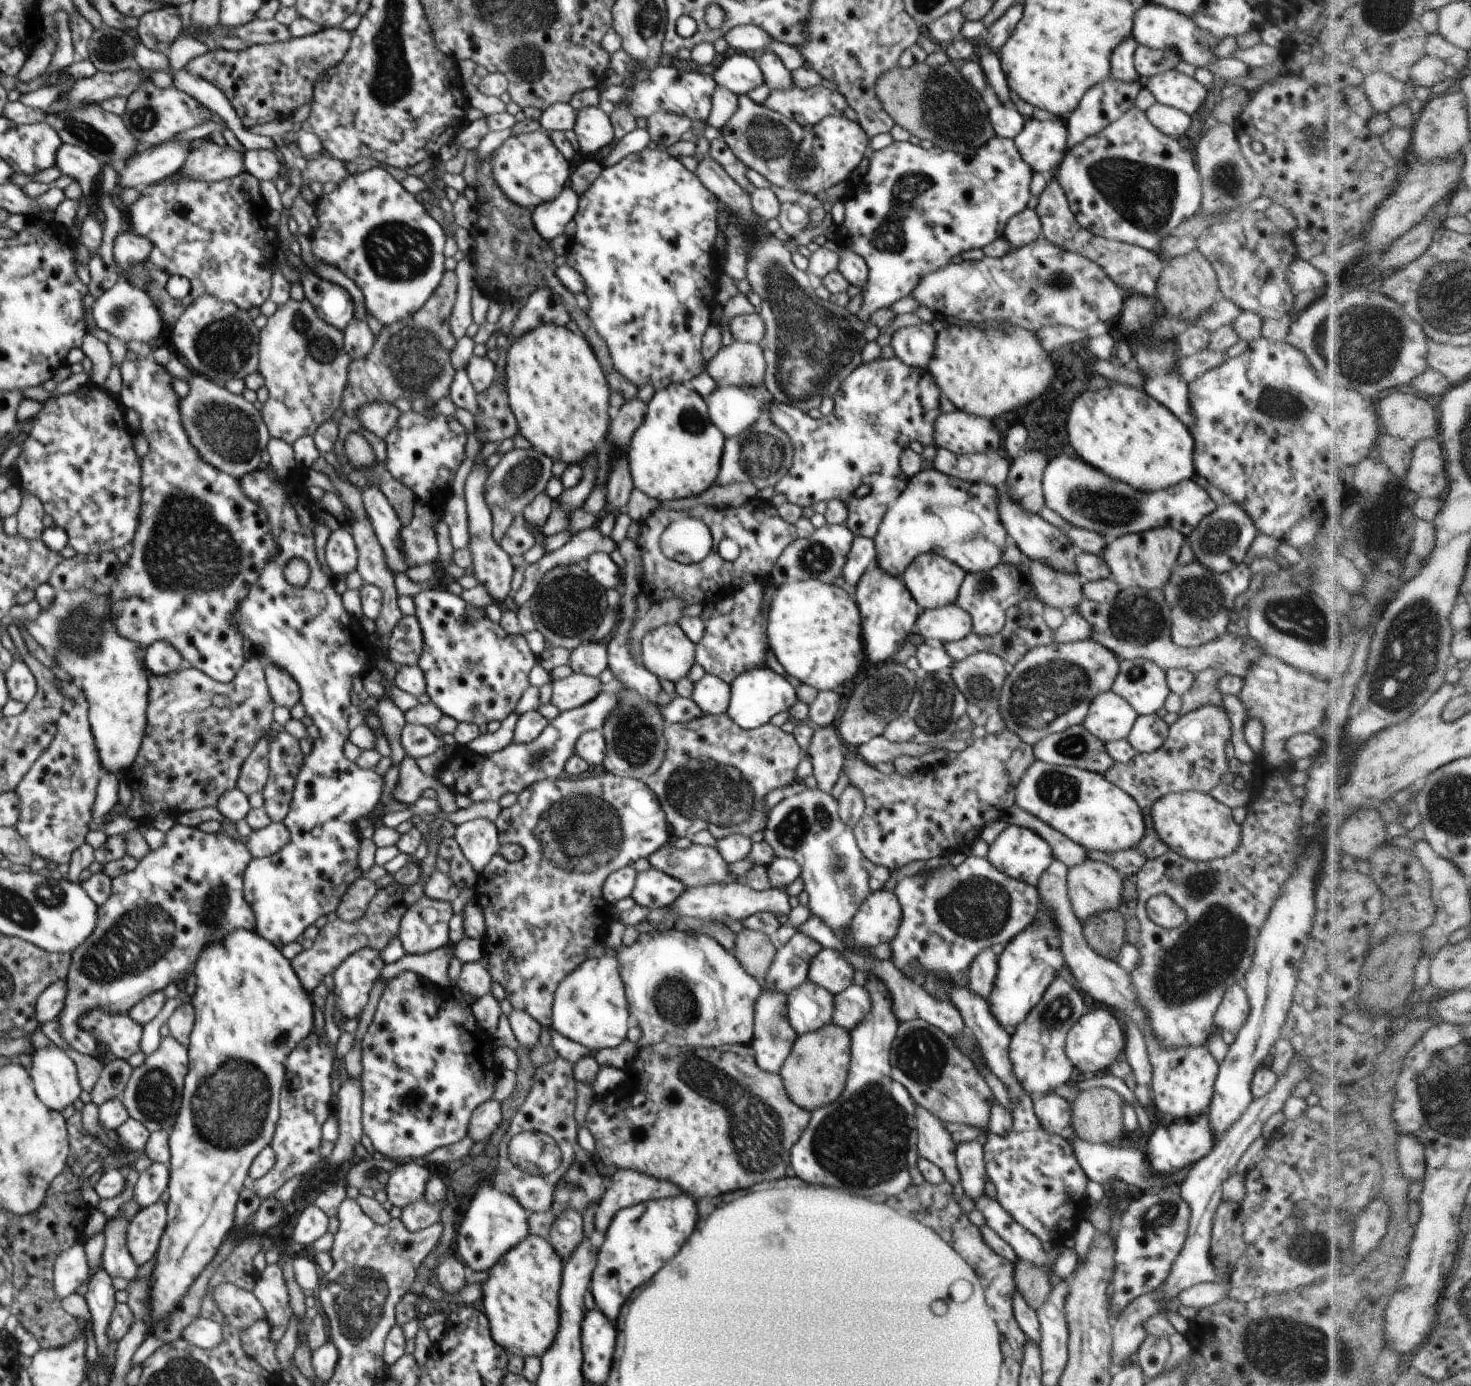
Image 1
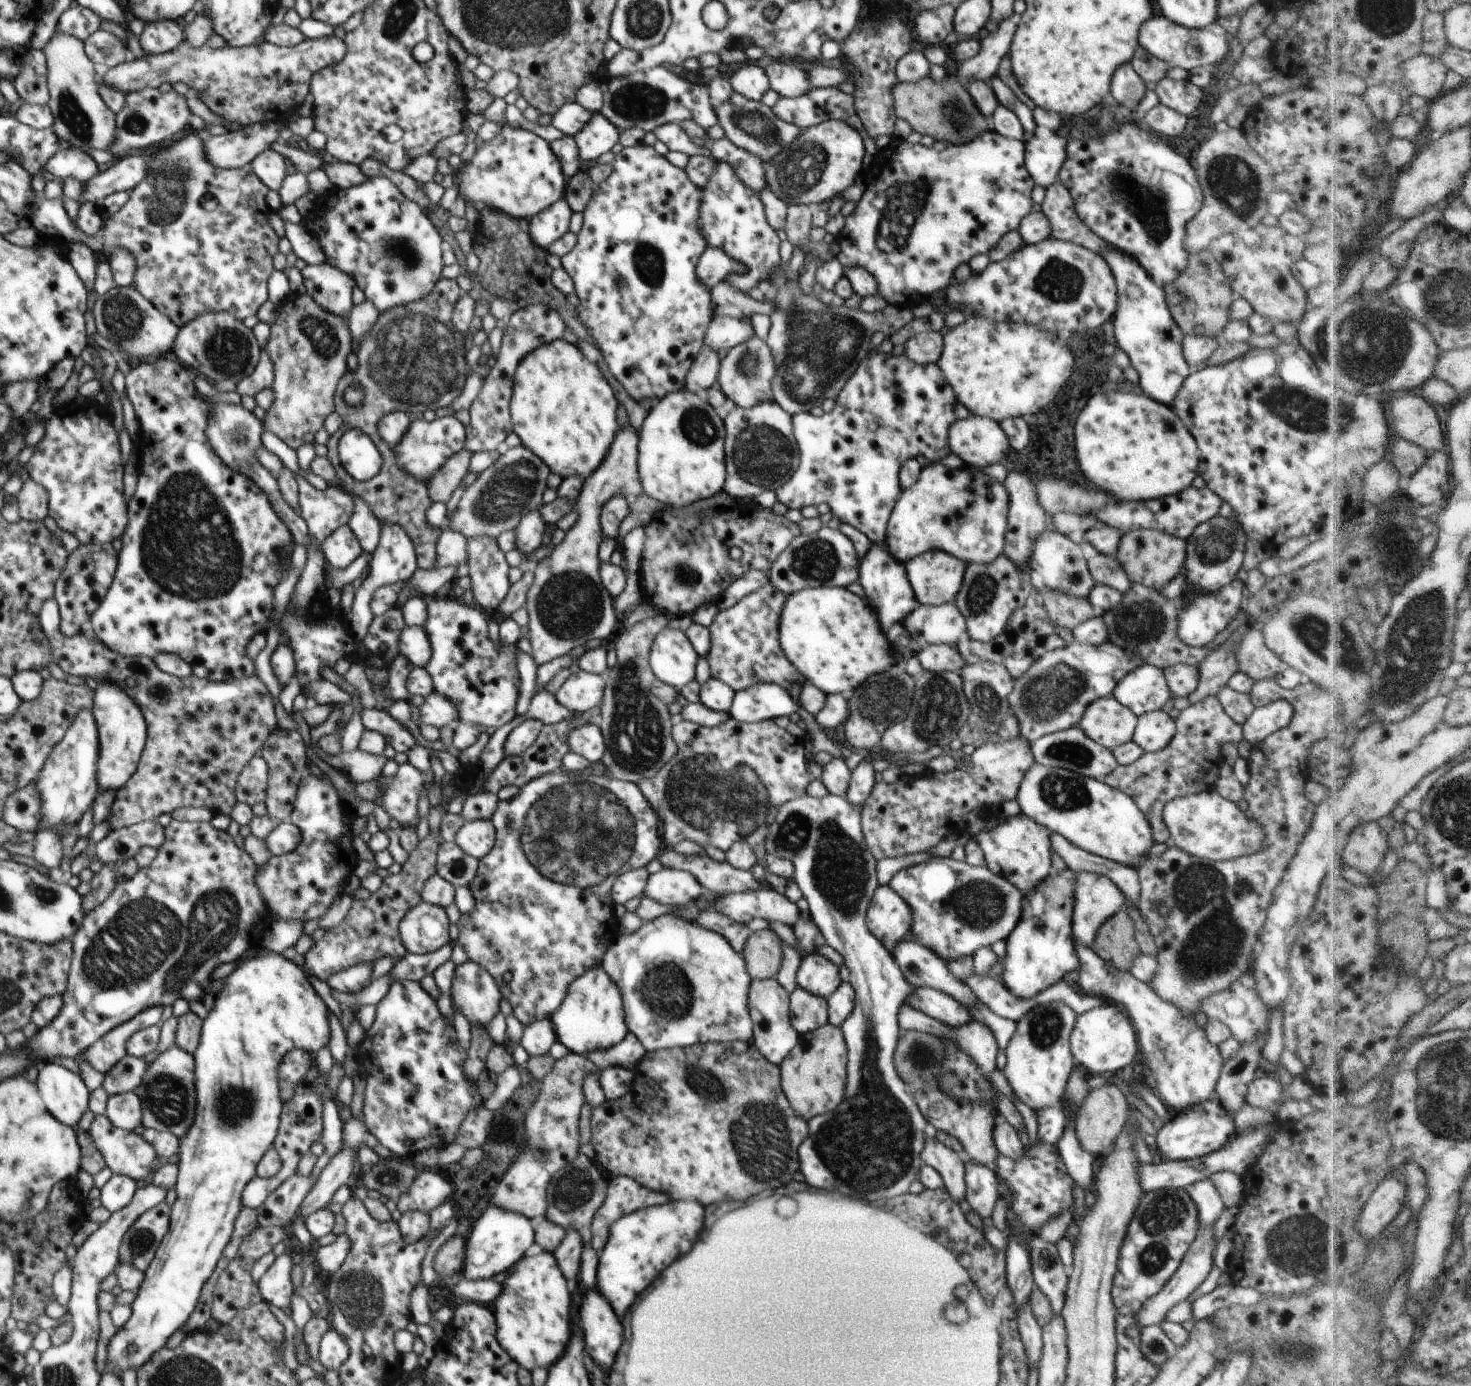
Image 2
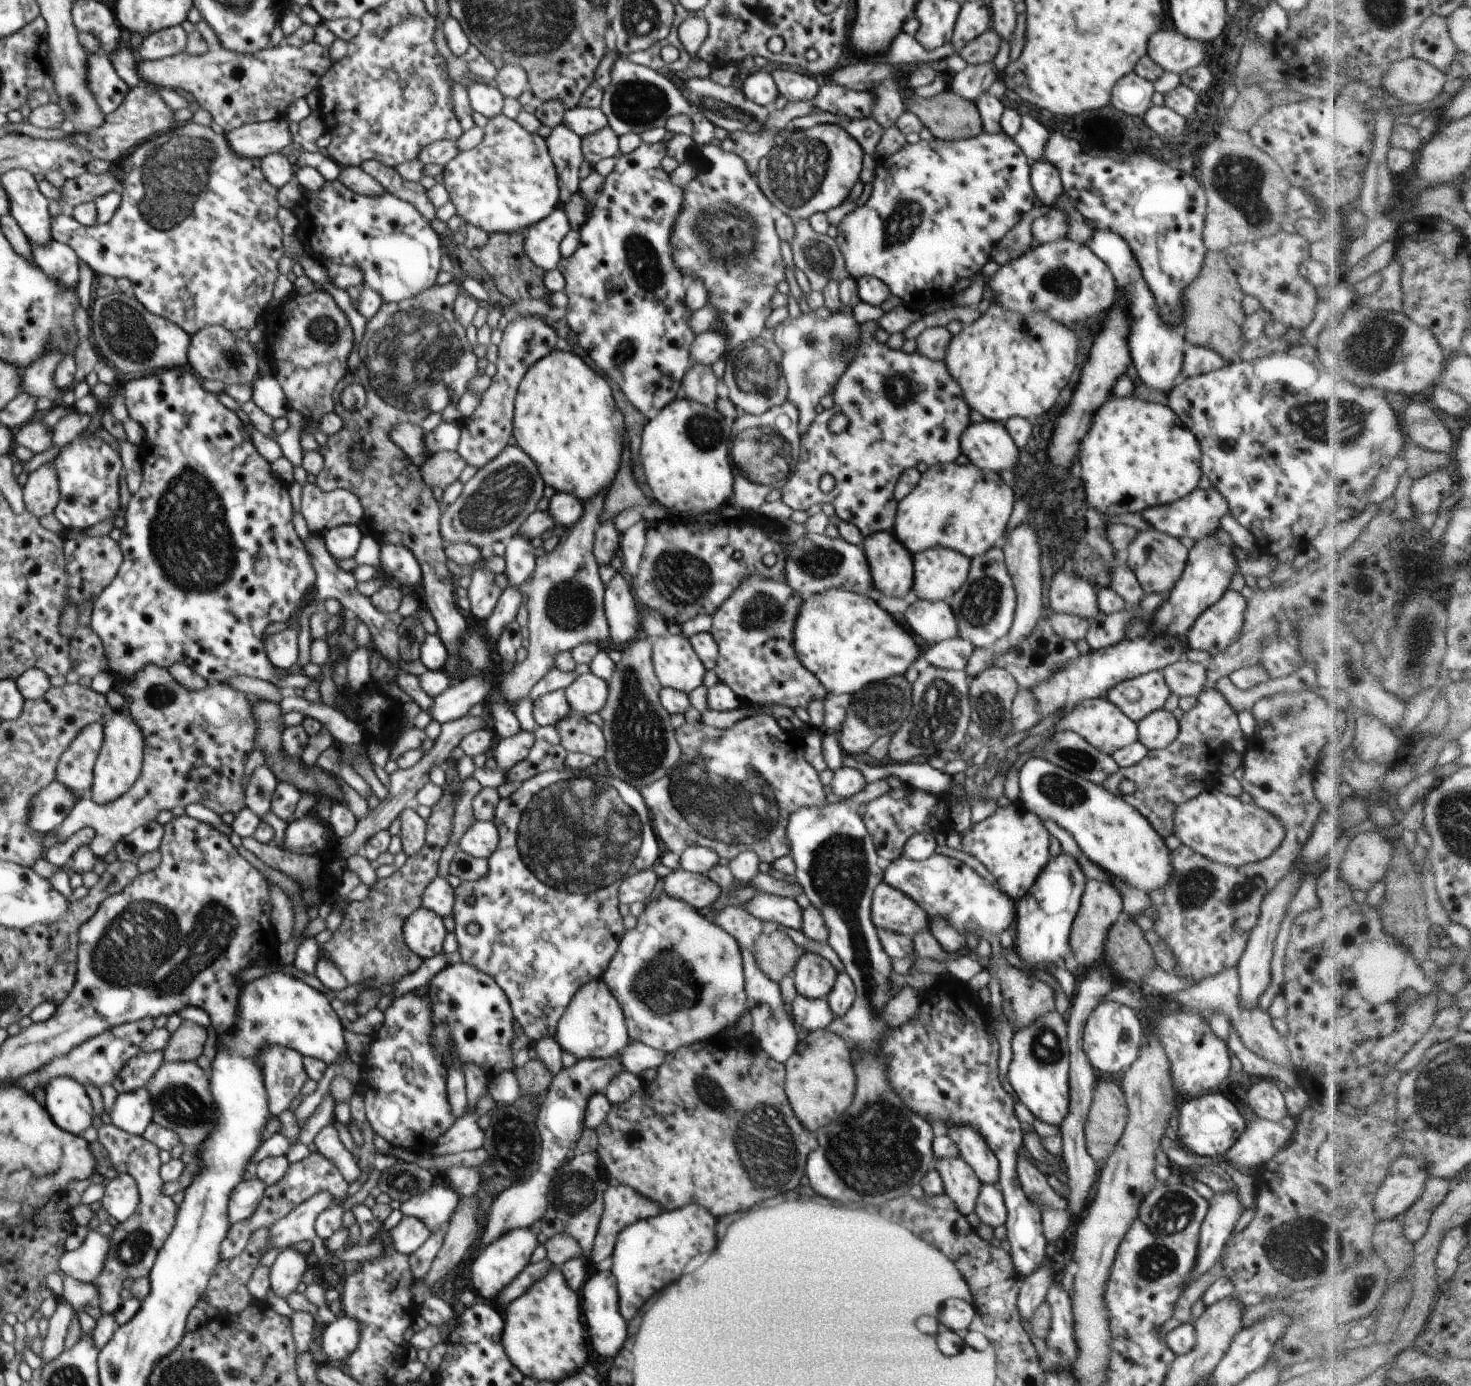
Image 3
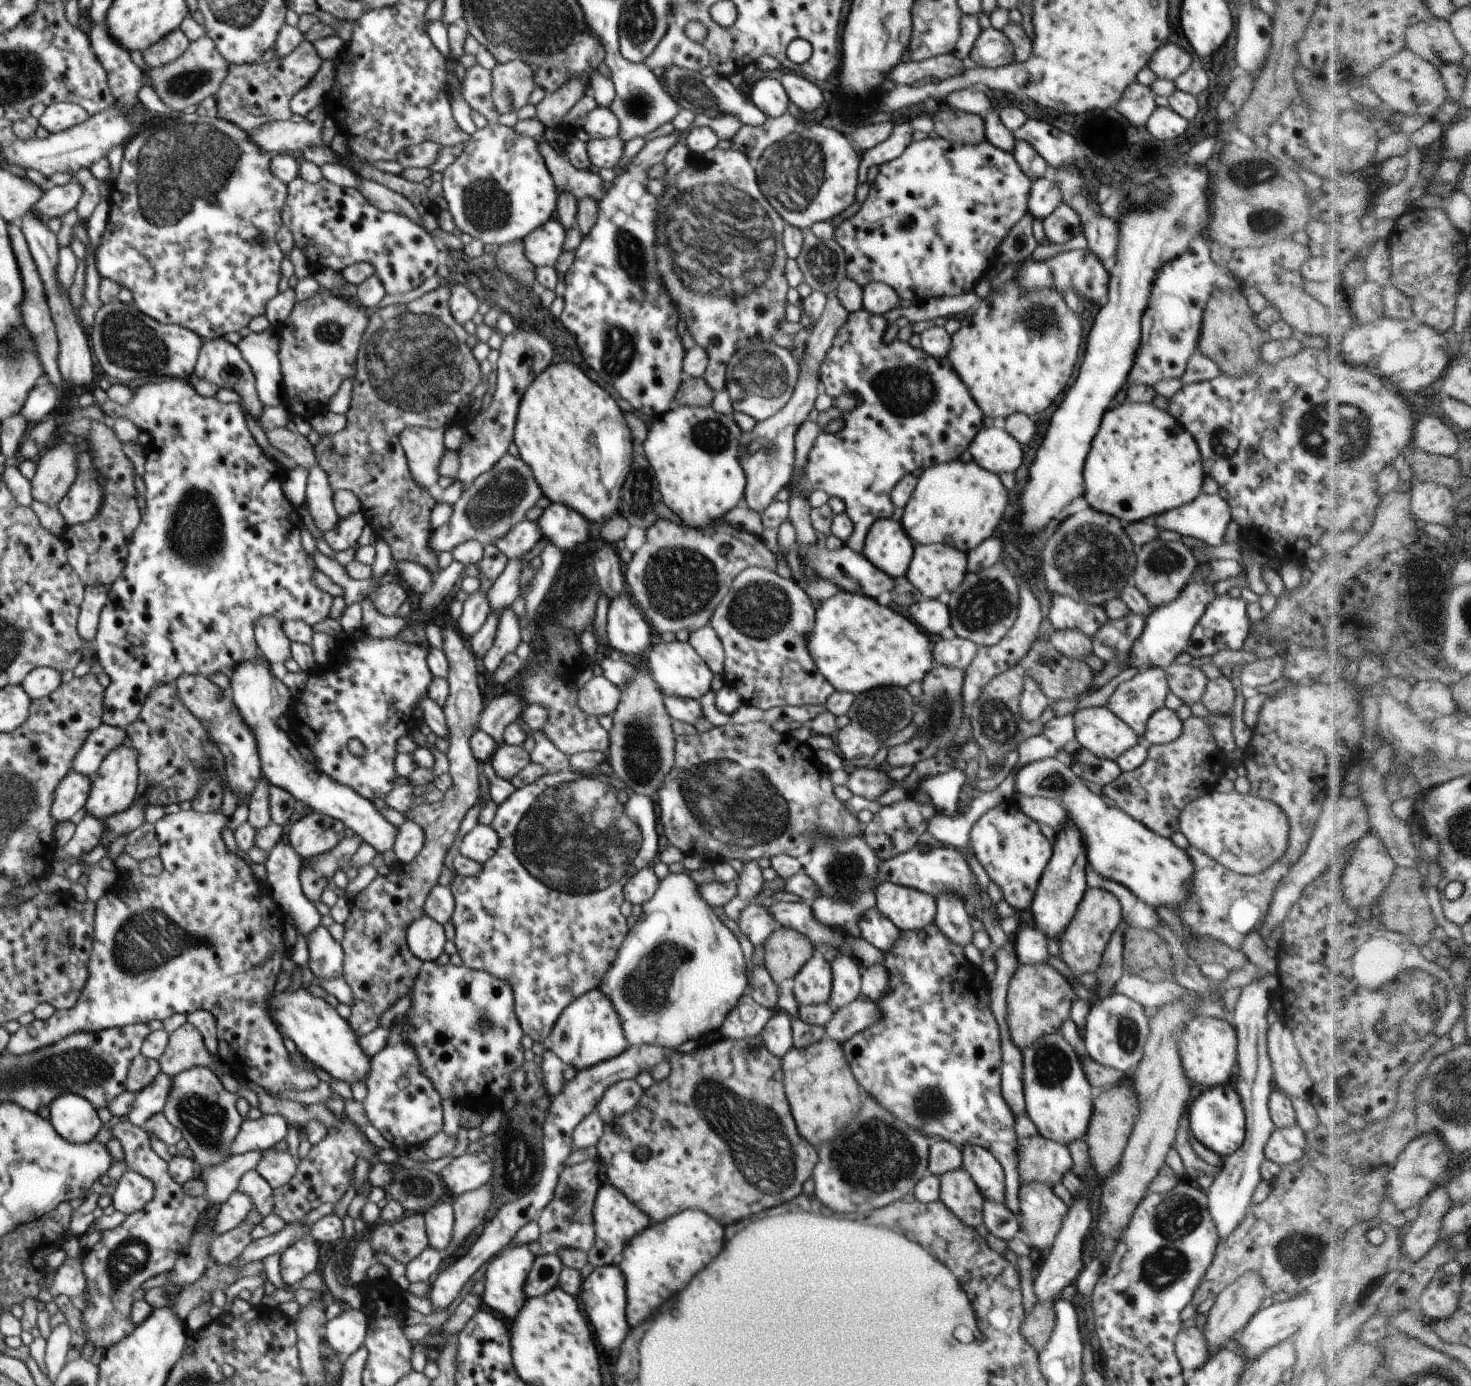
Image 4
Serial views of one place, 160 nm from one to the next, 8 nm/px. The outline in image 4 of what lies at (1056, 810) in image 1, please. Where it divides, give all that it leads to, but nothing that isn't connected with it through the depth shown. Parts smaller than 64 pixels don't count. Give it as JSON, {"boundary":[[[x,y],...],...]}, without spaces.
{"boundary":[[[1043,758],[1021,766],[1014,777],[1014,784],[1020,794],[1029,797],[1063,798],[1068,820],[1079,828],[1083,836],[1088,866],[1100,876],[1119,882],[1129,888],[1138,900],[1155,909],[1168,907],[1176,911],[1191,896],[1195,866],[1187,850],[1176,846],[1170,838],[1152,832],[1147,826],[1109,802],[1099,791],[1076,776],[1063,758]]]}

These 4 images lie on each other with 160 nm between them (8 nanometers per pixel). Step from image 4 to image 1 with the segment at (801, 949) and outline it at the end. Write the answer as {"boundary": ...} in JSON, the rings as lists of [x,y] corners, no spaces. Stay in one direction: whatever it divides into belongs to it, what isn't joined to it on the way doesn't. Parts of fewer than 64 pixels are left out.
{"boundary":[[[750,929],[737,934],[732,950],[744,970],[761,983],[775,959],[776,951],[767,934]]]}

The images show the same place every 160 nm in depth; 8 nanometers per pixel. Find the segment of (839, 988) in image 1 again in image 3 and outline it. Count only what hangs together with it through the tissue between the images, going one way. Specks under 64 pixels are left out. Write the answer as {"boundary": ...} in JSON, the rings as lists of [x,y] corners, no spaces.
{"boundary":[[[806,951],[797,960],[791,975],[798,995],[809,999],[826,999],[837,973],[827,959]]]}

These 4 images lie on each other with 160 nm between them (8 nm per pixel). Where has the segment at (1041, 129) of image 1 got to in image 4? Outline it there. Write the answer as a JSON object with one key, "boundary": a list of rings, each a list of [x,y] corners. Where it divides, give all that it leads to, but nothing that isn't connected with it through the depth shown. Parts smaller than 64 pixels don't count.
{"boundary":[[[1045,177],[1033,180],[1028,199],[1028,210],[1033,218],[1044,220],[1063,202],[1063,198],[1055,182]]]}

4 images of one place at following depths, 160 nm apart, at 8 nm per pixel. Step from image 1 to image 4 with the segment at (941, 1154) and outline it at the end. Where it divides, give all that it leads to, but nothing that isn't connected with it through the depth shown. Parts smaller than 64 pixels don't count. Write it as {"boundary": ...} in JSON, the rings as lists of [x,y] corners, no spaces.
{"boundary":[[[964,1168],[940,1176],[939,1200],[966,1226],[976,1229],[983,1223],[984,1198]]]}

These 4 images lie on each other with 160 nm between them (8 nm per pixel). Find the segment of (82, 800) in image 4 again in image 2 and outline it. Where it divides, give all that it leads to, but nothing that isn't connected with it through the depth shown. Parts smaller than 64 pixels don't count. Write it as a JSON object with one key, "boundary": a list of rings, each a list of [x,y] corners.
{"boundary":[[[30,784],[8,798],[4,820],[20,832],[30,831],[36,834],[41,830],[42,806],[41,792],[36,785]]]}

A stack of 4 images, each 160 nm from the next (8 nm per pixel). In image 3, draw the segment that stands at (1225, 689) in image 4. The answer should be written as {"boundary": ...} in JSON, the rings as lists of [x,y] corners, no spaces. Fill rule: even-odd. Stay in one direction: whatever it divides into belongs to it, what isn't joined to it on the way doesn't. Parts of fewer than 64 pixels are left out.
{"boundary":[[[1215,687],[1204,689],[1197,696],[1197,703],[1194,708],[1186,711],[1179,721],[1179,733],[1172,744],[1163,749],[1148,750],[1146,756],[1139,760],[1135,765],[1119,768],[1114,774],[1111,774],[1101,785],[1113,795],[1124,799],[1130,806],[1133,806],[1142,816],[1148,819],[1148,822],[1154,827],[1154,830],[1165,839],[1174,834],[1175,826],[1173,823],[1174,811],[1177,806],[1183,802],[1188,802],[1191,798],[1198,796],[1202,791],[1213,790],[1218,787],[1220,774],[1216,770],[1221,770],[1221,759],[1218,755],[1222,748],[1232,746],[1232,750],[1244,754],[1249,742],[1243,730],[1239,725],[1239,718],[1233,706],[1224,698],[1224,695]],[[1122,780],[1132,780],[1136,784],[1136,791],[1130,795],[1123,795],[1118,789]]]}

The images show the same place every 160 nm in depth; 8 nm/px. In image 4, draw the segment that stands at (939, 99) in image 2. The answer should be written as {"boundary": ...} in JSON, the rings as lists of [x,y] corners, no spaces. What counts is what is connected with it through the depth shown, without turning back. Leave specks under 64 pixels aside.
{"boundary":[[[937,110],[932,113],[935,132],[946,140],[965,145],[986,141],[984,118],[976,113],[951,110]]]}

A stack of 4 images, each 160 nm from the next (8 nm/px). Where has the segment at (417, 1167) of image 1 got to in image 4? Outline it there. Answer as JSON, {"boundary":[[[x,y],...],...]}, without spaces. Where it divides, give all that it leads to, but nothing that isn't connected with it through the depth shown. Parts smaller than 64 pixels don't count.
{"boundary":[[[442,1200],[423,1213],[429,1246],[446,1254],[453,1239],[454,1211],[452,1202]]]}

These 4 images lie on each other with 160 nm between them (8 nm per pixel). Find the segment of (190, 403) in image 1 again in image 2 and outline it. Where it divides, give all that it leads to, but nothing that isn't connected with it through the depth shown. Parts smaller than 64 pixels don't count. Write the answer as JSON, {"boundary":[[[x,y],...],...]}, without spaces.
{"boundary":[[[216,403],[212,406],[211,411],[213,414],[207,424],[207,437],[213,451],[224,461],[224,464],[227,464],[240,474],[244,473],[247,477],[250,477],[264,491],[264,494],[267,494],[267,497],[271,500],[272,508],[280,515],[284,524],[289,528],[294,542],[296,544],[304,544],[308,550],[311,540],[306,521],[299,514],[296,514],[284,500],[277,478],[258,462],[257,457],[264,449],[261,437],[265,431],[263,422],[252,411],[246,410],[242,404],[226,405]]]}

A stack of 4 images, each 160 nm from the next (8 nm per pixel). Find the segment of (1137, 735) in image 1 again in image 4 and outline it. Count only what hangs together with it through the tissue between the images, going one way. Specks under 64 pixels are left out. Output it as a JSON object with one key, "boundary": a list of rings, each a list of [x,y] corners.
{"boundary":[[[1164,706],[1148,719],[1144,742],[1161,745],[1175,741],[1182,734],[1182,727],[1176,711]]]}

